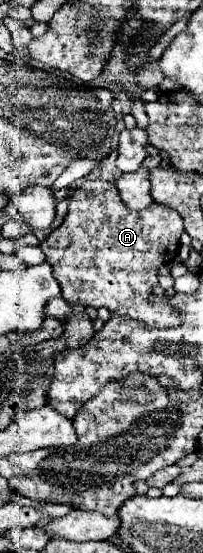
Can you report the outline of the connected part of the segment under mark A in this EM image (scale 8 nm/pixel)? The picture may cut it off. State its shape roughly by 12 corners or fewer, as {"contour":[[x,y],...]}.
{"contour":[[84,181],[40,243],[68,303],[148,327],[184,223],[128,211],[116,183]]}

